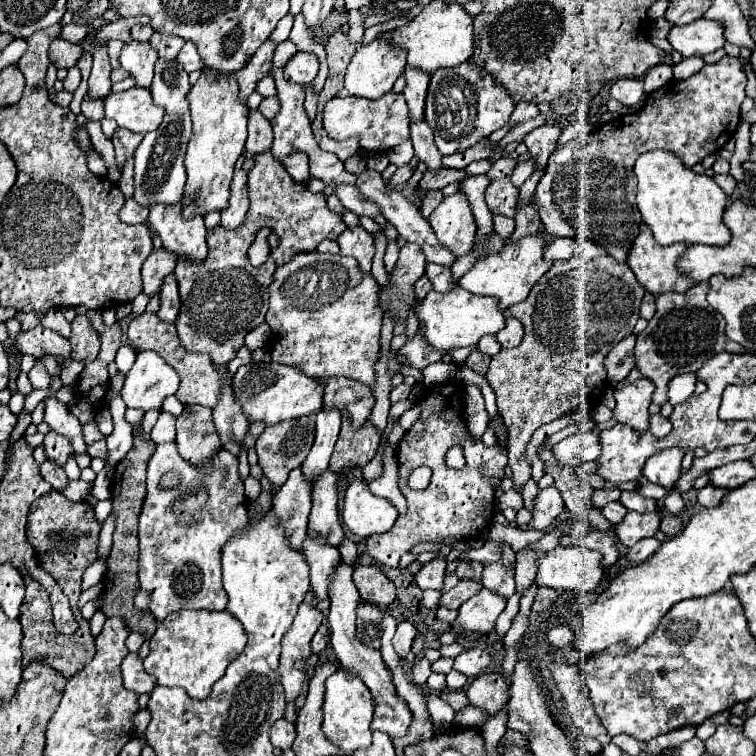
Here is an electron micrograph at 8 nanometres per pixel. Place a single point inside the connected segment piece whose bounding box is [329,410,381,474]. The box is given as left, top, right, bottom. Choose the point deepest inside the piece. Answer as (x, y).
(356, 446)

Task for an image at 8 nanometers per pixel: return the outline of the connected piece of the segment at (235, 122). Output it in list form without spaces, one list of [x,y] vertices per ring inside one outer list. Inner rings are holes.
[[[205,68],[195,86],[191,86],[187,100],[193,120],[193,136],[185,152],[187,184],[185,196],[197,196],[193,204],[185,206],[183,216],[193,218],[195,214],[207,214],[211,210],[223,210],[231,196],[229,182],[233,178],[235,162],[241,156],[247,140],[247,106],[237,96],[237,80],[231,74],[219,74],[213,68]]]

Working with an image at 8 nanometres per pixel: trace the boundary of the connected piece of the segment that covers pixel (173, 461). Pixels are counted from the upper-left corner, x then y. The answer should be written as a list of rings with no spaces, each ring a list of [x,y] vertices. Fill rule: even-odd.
[[[175,442],[159,444],[147,464],[147,498],[143,504],[143,512],[139,516],[139,584],[141,590],[149,592],[149,596],[151,596],[149,610],[157,620],[165,620],[165,616],[169,612],[183,610],[183,608],[225,610],[227,594],[221,584],[221,548],[237,532],[237,528],[243,528],[247,522],[247,506],[245,506],[247,498],[243,494],[243,480],[239,478],[239,460],[229,450],[221,448],[219,454],[215,454],[215,458],[211,458],[211,468],[209,468],[211,472],[201,474],[201,484],[205,486],[209,498],[207,498],[203,510],[199,512],[199,520],[193,522],[191,526],[177,524],[171,514],[171,506],[175,504],[175,500],[183,498],[183,470],[201,470],[201,468],[191,466],[191,462],[183,460],[177,452]],[[167,470],[181,472],[181,488],[177,488],[177,490],[175,488],[173,490],[159,488],[161,476]]]

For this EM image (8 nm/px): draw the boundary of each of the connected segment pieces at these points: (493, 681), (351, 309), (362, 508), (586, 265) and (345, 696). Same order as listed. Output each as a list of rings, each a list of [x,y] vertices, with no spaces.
[[[481,674],[479,678],[475,678],[469,684],[467,690],[467,698],[471,702],[471,706],[477,706],[485,712],[485,718],[493,718],[495,714],[499,714],[509,696],[507,696],[507,682],[503,676],[499,674]]]
[[[301,252],[287,264],[277,266],[273,284],[269,286],[269,312],[265,322],[271,326],[273,344],[271,358],[281,364],[297,366],[307,376],[331,378],[345,376],[359,380],[367,386],[375,382],[375,360],[379,348],[379,332],[383,312],[379,310],[379,284],[371,274],[363,274],[355,258],[339,254]]]
[[[353,480],[349,484],[345,492],[343,522],[353,534],[369,538],[371,534],[387,532],[395,524],[397,514],[397,508],[387,498],[369,492],[365,480]]]
[[[579,256],[563,262],[555,262],[551,270],[533,286],[529,298],[509,308],[509,314],[525,326],[525,338],[517,348],[501,350],[491,358],[487,380],[497,394],[497,408],[509,428],[509,468],[513,470],[513,488],[521,492],[523,484],[531,478],[531,466],[525,458],[525,446],[531,440],[531,434],[563,414],[575,410],[581,404],[581,398],[599,392],[605,388],[605,368],[603,358],[607,352],[623,338],[633,332],[633,326],[639,318],[639,304],[645,294],[645,288],[637,282],[635,274],[627,264],[619,264],[611,256],[599,256],[591,262],[581,260]]]
[[[345,670],[335,672],[327,678],[327,692],[325,692],[325,704],[323,704],[323,732],[325,736],[339,746],[345,752],[355,752],[359,748],[367,748],[371,744],[371,718],[375,710],[375,700],[369,692],[369,688],[359,682],[359,678],[347,678]]]

